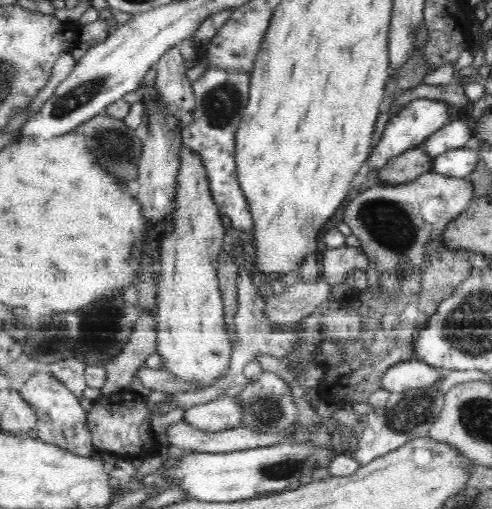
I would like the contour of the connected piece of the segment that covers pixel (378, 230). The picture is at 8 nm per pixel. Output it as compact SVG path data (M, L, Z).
M432 170L402 185L379 183L365 189L344 207L342 219L351 228L353 236L359 239L369 266L378 270L378 285L390 294L397 294L401 292L395 276L397 264L421 264L427 241L440 240L447 224L465 212L474 198L473 185L468 177L453 178Z

